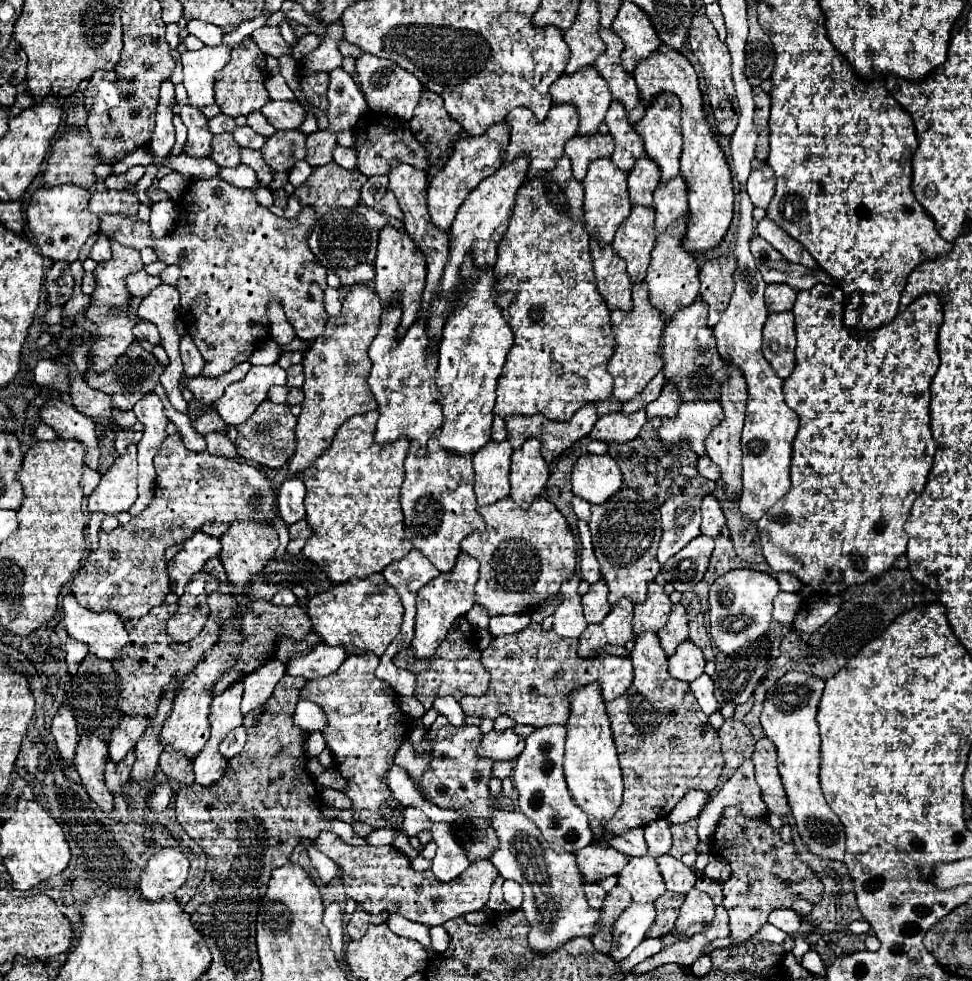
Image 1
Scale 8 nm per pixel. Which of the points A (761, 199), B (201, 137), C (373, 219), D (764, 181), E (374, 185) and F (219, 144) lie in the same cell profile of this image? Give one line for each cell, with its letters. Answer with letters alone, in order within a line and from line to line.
A D
B
C
E
F

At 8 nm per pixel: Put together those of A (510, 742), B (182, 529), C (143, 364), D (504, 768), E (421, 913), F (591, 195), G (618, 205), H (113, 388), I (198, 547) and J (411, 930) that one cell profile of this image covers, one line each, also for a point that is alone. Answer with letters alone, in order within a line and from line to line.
A
B
C H
D
E
F G
I
J

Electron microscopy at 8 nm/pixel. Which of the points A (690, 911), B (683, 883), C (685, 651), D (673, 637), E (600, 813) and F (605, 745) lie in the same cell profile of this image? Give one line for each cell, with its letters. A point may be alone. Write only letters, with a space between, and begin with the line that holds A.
A
B
C
D
E F

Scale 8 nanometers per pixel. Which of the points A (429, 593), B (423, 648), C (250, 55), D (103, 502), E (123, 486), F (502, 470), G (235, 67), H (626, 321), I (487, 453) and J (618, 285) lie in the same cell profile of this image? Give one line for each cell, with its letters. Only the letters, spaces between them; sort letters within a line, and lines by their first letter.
A B
C G
D E
F I
H
J

